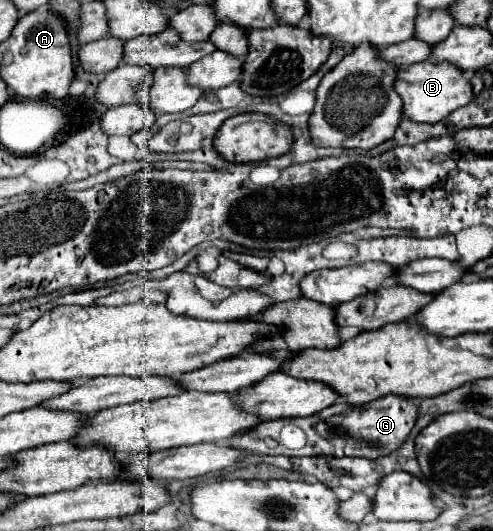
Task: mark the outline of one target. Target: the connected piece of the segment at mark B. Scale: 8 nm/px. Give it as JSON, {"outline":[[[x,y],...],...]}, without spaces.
{"outline":[[[430,60],[412,64],[410,68],[400,68],[396,72],[394,90],[404,102],[402,116],[412,122],[426,122],[426,124],[444,120],[448,114],[452,114],[460,106],[468,104],[468,100],[472,100],[472,86],[462,76],[462,72],[456,72],[452,64],[432,64]]]}

